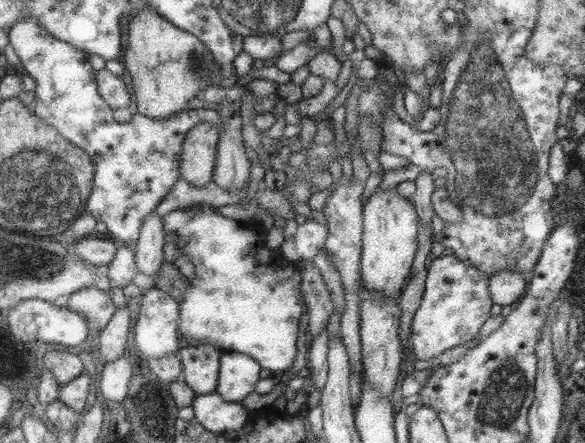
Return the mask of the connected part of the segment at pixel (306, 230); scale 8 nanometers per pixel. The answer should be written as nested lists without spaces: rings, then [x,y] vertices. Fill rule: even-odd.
[[[306,220],[302,225],[297,225],[292,239],[298,255],[306,260],[312,260],[324,248],[326,238],[326,225],[319,225],[314,220]]]

